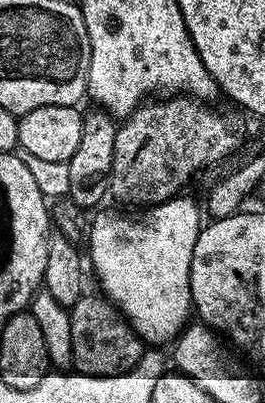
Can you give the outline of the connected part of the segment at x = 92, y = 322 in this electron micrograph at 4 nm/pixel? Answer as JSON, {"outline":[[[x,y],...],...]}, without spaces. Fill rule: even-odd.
{"outline":[[[104,295],[81,296],[68,310],[71,323],[72,368],[92,377],[114,377],[129,373],[145,354],[147,345],[125,320],[120,309]]]}

